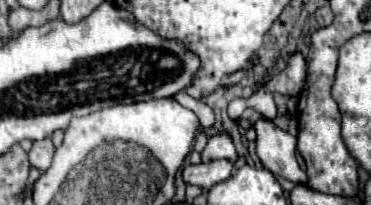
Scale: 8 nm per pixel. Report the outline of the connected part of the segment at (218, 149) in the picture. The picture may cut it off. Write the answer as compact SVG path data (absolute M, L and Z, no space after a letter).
M214 135L214 137L208 139L208 145L202 151L202 163L222 159L222 157L228 157L230 161L234 161L236 159L236 149L234 149L228 135Z

